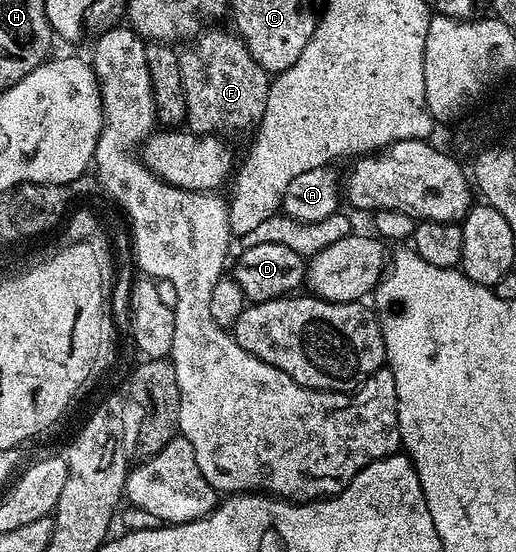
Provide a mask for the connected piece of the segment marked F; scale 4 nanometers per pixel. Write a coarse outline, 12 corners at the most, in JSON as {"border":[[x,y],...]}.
{"border":[[201,29],[179,51],[189,115],[255,127],[270,75],[239,34]]}

